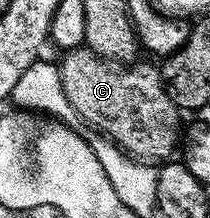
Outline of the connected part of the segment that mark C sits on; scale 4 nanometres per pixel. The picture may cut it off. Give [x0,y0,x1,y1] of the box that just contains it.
[58,47,181,163]

